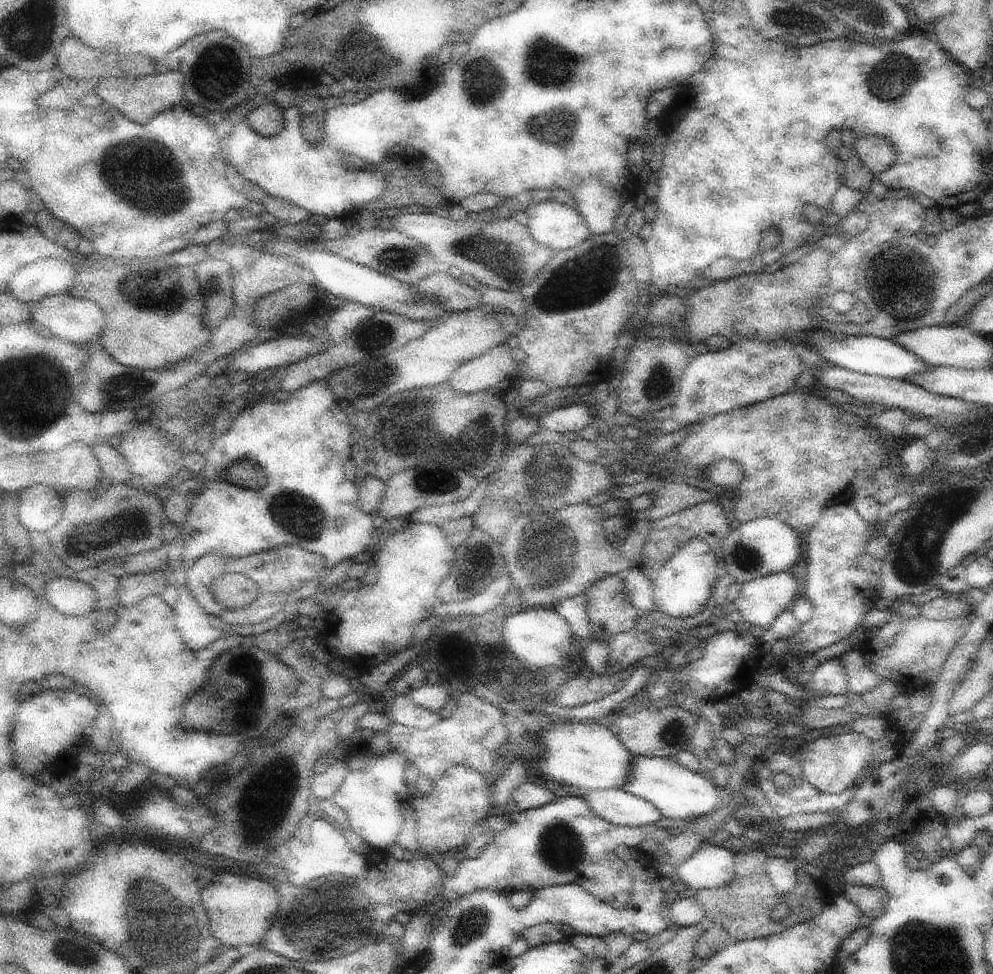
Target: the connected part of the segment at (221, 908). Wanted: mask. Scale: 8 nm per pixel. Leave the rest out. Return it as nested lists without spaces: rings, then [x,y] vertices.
[[[228,872],[206,885],[202,889],[201,899],[207,910],[212,936],[221,942],[223,948],[236,948],[242,944],[262,944],[276,920],[280,895],[276,886],[268,882]]]

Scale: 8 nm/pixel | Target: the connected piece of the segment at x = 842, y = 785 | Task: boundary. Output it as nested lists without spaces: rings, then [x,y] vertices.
[[[851,731],[849,733],[820,736],[815,740],[802,740],[786,737],[779,745],[781,753],[797,757],[802,765],[806,780],[820,792],[840,794],[855,784],[858,775],[866,768],[873,755],[873,742],[866,735]]]

